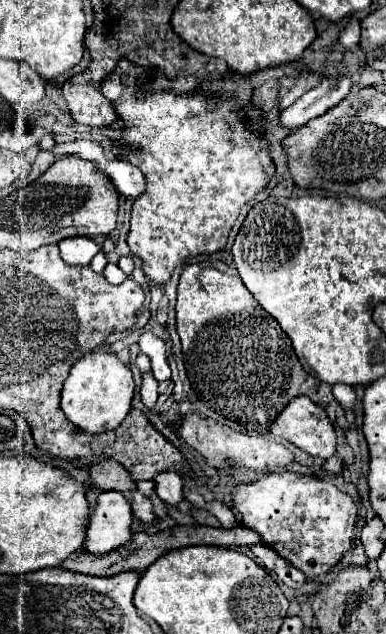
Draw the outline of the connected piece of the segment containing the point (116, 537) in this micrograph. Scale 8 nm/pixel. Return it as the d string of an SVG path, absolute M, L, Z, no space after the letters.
M106 490L98 496L98 506L90 512L84 548L92 554L106 554L110 548L120 548L130 540L132 510L124 494Z

